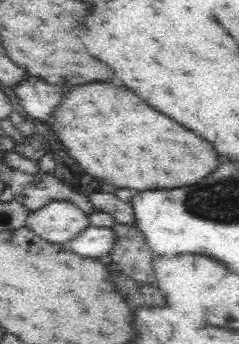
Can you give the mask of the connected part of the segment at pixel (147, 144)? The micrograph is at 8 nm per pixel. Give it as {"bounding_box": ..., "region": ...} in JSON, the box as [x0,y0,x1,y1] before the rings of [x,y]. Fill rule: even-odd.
{"bounding_box":[47,78,218,190],"region":[[[116,78],[112,82],[72,86],[53,109],[47,122],[54,122],[48,126],[52,126],[56,138],[68,150],[68,156],[88,174],[118,188],[158,190],[188,186],[202,180],[218,166],[216,154],[208,158],[212,150],[204,140],[144,104],[138,96],[126,92]]]}

